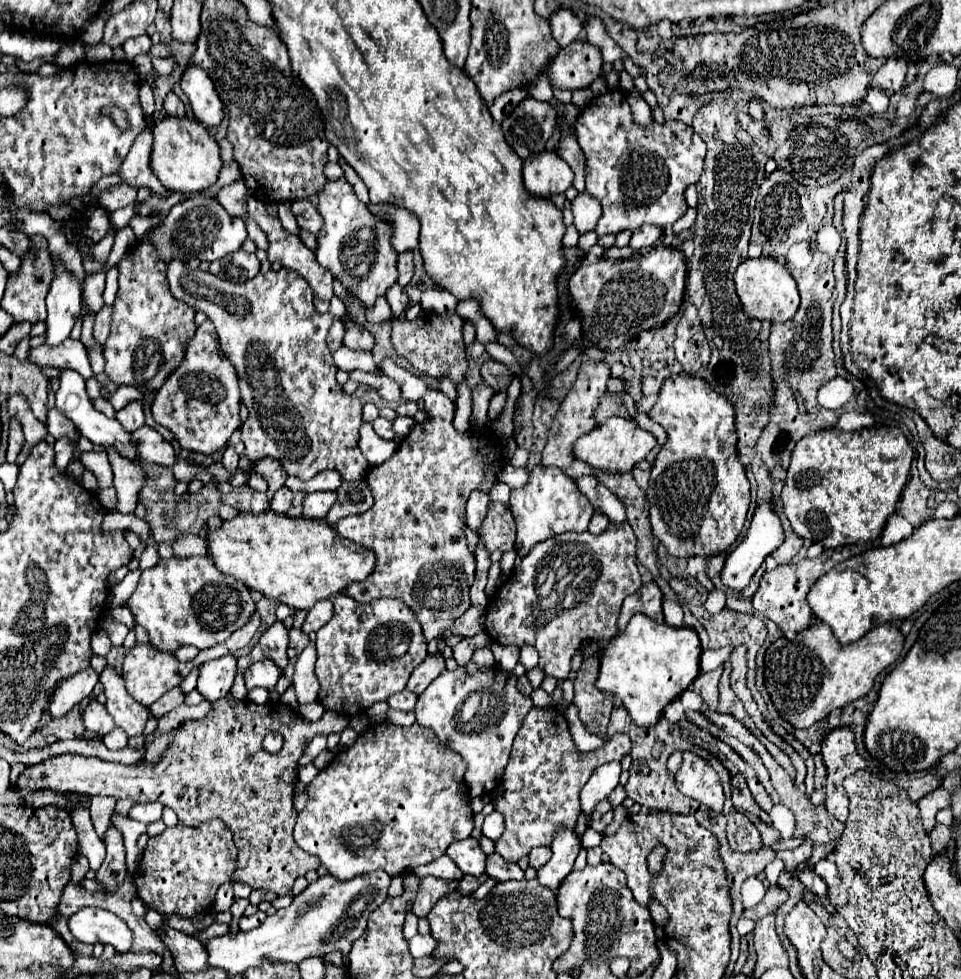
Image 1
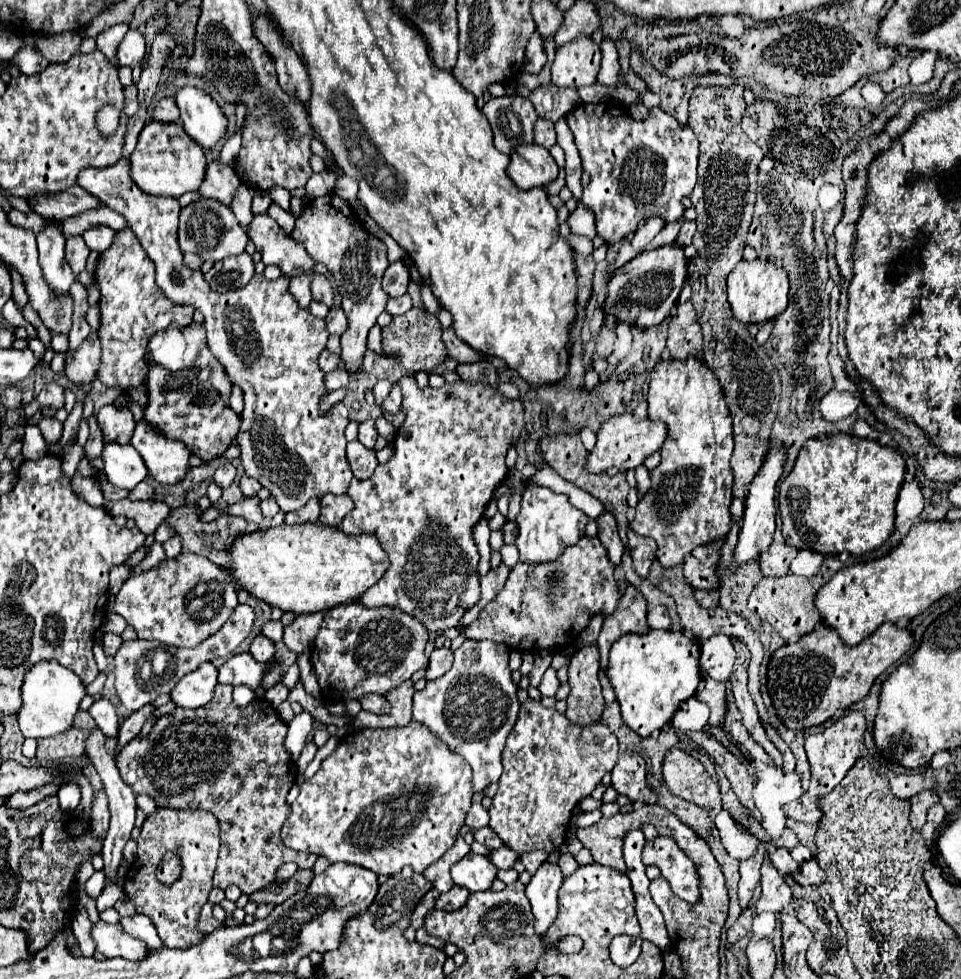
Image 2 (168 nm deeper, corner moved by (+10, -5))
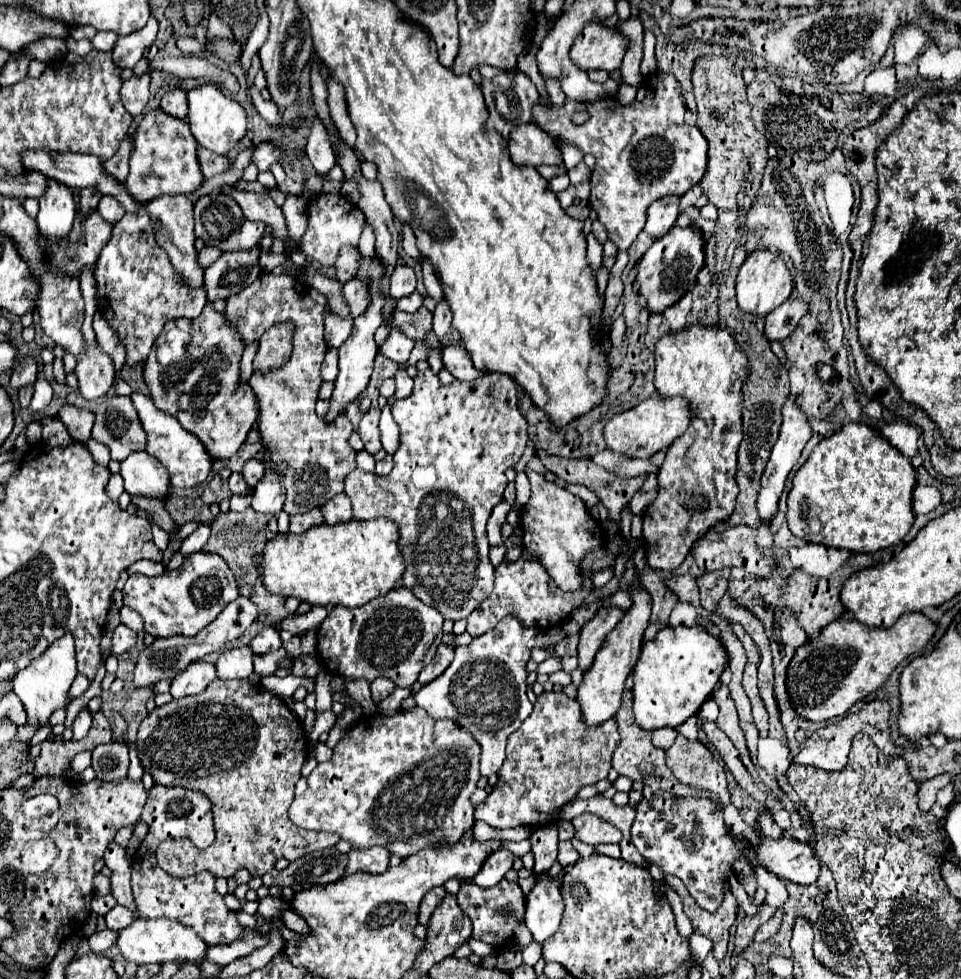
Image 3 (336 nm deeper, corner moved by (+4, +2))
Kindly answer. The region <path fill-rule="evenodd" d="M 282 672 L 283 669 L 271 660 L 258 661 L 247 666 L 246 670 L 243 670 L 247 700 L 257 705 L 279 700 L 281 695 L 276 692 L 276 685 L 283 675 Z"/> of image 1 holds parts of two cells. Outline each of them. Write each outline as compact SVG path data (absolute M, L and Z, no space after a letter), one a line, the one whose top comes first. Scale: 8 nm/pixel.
M265 660L252 663L243 670L243 680L246 690L264 688L269 692L271 700L279 700L281 695L276 692L278 679L283 675L283 669L274 661Z
M254 688L247 690L247 700L252 703L260 705L263 703L269 703L271 698L269 692L264 688Z

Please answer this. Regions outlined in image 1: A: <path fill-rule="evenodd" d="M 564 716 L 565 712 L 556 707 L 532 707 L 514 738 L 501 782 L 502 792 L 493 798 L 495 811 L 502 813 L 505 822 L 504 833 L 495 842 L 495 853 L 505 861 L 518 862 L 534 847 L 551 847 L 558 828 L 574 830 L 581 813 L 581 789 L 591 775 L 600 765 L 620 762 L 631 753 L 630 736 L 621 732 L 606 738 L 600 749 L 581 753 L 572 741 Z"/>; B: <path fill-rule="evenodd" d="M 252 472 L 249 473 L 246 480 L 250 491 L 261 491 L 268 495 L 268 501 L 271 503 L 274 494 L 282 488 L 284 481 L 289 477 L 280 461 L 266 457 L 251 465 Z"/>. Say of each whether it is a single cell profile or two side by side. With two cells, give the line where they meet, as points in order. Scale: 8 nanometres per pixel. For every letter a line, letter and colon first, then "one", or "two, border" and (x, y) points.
A: one
B: two, border (252, 470), (259, 472), (263, 476), (267, 484), (266, 492)

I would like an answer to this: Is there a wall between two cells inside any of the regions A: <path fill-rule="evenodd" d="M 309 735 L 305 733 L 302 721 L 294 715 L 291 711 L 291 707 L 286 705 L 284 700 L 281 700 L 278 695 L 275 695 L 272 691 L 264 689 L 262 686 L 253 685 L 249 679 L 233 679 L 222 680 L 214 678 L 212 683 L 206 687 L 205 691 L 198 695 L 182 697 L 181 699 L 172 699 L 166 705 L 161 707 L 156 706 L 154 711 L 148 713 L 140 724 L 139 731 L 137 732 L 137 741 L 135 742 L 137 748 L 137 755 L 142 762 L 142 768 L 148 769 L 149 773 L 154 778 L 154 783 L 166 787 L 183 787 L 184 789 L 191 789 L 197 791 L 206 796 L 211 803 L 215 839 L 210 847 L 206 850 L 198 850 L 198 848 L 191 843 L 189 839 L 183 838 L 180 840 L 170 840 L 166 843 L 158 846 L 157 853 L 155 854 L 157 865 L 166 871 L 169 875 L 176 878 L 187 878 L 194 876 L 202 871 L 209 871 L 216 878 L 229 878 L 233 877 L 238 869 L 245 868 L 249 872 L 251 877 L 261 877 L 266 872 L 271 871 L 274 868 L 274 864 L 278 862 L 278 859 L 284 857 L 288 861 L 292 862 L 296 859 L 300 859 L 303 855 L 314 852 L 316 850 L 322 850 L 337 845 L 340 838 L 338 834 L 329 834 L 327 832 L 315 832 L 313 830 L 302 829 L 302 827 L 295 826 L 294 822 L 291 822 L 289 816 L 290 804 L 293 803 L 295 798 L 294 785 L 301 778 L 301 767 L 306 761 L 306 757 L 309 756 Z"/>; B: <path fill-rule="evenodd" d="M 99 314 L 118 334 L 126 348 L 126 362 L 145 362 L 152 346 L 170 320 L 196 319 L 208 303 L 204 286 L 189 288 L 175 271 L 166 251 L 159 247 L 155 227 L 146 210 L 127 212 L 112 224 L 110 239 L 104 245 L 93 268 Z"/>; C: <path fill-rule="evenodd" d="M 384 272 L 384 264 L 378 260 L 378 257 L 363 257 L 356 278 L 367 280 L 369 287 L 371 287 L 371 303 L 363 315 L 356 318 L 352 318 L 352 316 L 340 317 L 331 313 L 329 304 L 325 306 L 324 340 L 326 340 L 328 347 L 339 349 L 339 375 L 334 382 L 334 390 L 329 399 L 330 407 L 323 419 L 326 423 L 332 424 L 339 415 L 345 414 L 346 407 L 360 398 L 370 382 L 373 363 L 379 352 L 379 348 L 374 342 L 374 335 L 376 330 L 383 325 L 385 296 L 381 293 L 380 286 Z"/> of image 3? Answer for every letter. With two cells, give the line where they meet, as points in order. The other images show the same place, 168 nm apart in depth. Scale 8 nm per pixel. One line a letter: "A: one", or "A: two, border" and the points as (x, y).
A: one
B: one
C: two, border (353, 318), (351, 332), (339, 348)

